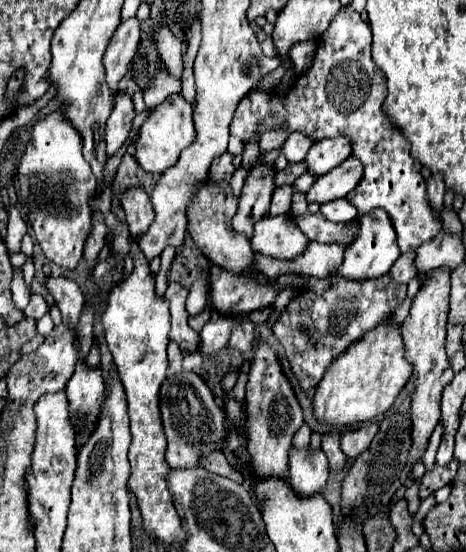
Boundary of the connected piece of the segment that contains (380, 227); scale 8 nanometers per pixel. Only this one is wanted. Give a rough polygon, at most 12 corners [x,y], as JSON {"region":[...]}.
{"region":[[387,212],[361,216],[343,264],[305,288],[323,296],[333,278],[359,282],[389,274],[399,246]]}

